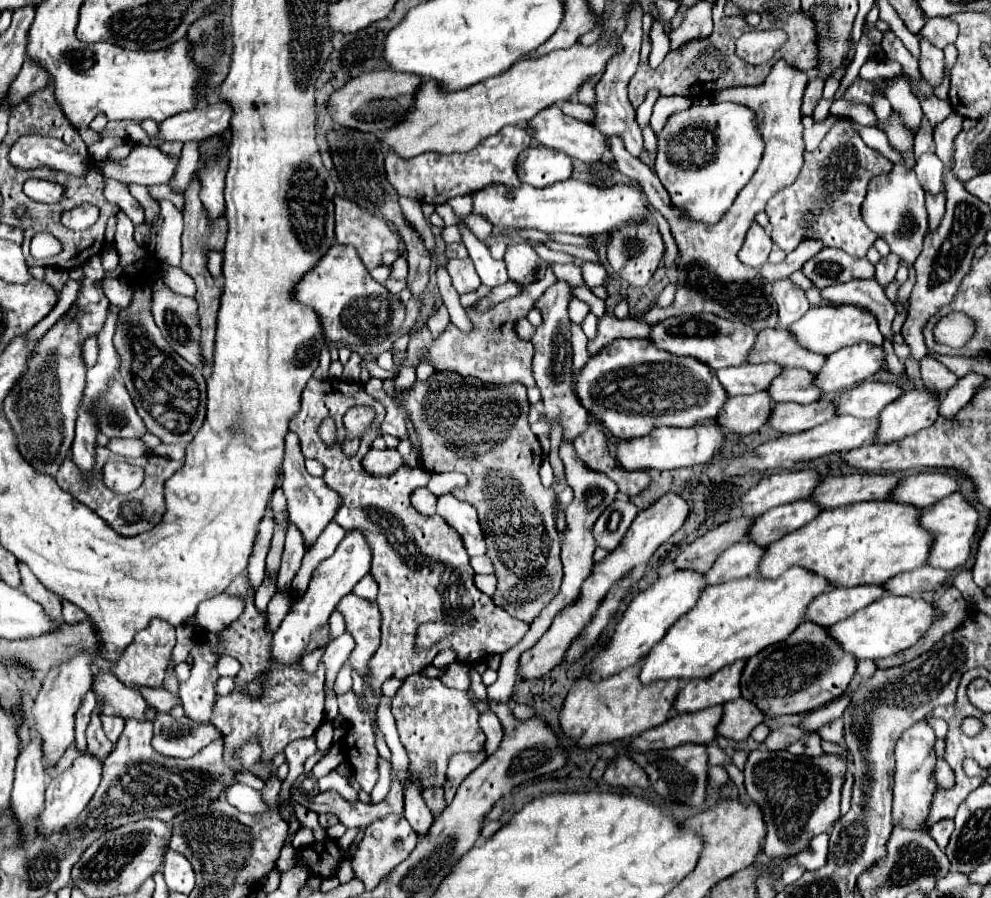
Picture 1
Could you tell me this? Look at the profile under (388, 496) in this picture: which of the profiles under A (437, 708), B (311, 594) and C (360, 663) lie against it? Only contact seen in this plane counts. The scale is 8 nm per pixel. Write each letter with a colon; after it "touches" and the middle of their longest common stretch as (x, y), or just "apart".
A: touches (411, 674)
B: touches (367, 545)
C: touches (380, 638)

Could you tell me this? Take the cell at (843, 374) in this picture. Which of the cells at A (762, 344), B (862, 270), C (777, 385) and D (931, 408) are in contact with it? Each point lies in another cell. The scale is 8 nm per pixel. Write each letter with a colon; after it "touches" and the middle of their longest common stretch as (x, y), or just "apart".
A: touches (821, 366)
B: apart
C: touches (816, 385)
D: apart

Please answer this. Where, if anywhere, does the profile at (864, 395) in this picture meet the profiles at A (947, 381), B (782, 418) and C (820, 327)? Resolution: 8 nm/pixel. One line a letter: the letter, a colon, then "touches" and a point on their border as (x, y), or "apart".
A: apart
B: touches (835, 407)
C: apart

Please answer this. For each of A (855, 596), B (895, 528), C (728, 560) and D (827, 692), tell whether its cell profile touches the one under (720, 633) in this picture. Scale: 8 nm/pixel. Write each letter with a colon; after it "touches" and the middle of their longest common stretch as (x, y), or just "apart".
A: touches (811, 601)
B: touches (799, 567)
C: touches (731, 580)
D: touches (774, 642)

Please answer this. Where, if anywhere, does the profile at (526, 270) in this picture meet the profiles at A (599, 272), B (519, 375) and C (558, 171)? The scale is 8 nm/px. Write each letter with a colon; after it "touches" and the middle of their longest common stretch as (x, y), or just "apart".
A: apart
B: touches (540, 279)
C: apart

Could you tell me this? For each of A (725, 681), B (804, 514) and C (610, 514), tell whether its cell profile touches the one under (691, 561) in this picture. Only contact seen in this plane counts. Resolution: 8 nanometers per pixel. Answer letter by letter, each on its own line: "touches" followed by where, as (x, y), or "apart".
A: apart
B: touches (749, 528)
C: apart

